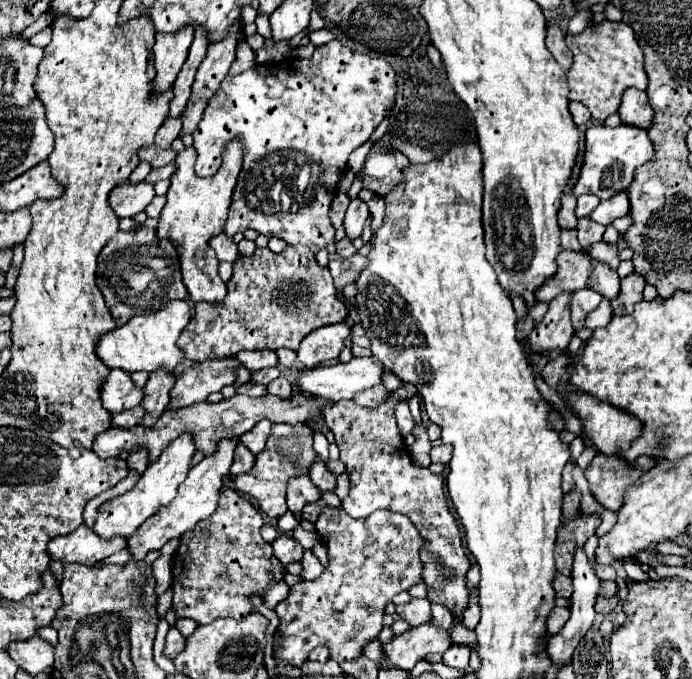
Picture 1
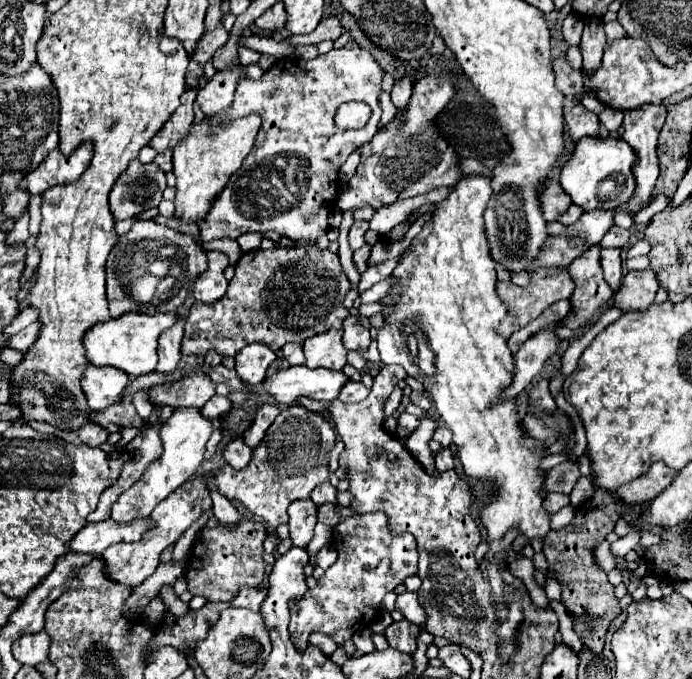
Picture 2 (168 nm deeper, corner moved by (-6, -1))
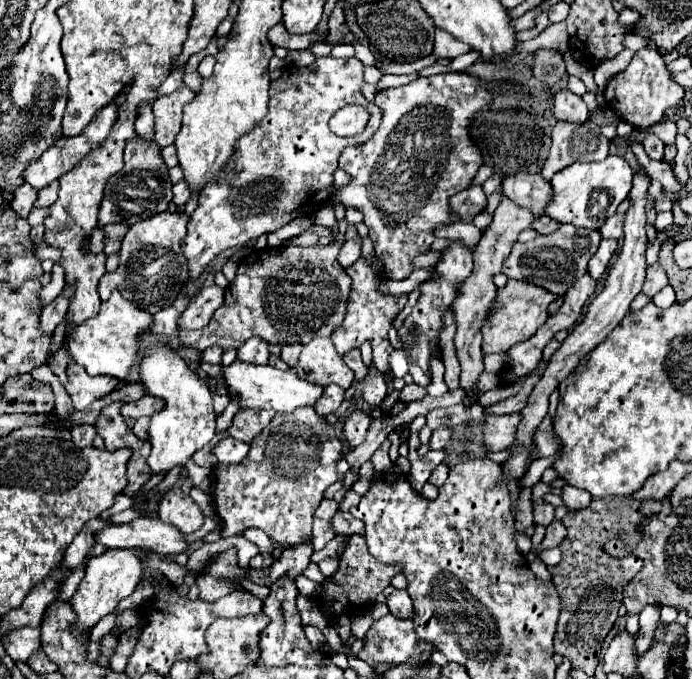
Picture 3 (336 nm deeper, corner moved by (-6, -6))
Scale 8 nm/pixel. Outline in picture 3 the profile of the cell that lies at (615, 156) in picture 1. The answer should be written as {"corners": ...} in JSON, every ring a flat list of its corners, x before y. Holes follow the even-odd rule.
{"corners":[[609,154,603,162,571,164,557,172,551,180,553,196,545,208,545,214,561,224,573,224,575,228,599,230,605,220,617,210,617,206,627,198,631,190,633,170,619,154]]}

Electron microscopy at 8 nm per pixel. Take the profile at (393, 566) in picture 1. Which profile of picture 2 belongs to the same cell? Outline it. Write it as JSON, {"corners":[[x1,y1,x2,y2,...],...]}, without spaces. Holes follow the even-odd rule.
{"corners":[[383,513,351,515,333,527,331,545,337,549,337,561,323,573,315,589,309,589,303,599,291,603,289,633,293,645,307,649,309,635,319,631,329,635,337,647,343,647,363,625,369,625,381,611,381,601,389,591,395,591,407,577,417,575,417,543,413,535,391,535]]}

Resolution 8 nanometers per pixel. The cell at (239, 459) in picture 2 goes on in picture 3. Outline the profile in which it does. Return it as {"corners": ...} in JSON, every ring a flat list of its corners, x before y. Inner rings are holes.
{"corners":[[227,436,225,440,221,440,217,446,213,446,211,450,219,462,223,464,239,464,247,452,249,452,249,444,243,444,241,440,235,440,231,436]]}

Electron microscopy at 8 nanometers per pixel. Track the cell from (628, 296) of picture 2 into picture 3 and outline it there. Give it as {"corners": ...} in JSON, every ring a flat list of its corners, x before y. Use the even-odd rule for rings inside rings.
{"corners":[[655,262,647,268,647,276,645,276,645,284,643,284,643,292,647,296,655,296,663,286,667,286,667,276,663,272,663,268]]}

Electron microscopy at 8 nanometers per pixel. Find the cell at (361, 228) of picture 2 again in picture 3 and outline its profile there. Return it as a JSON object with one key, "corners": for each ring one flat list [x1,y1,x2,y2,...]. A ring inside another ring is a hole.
{"corners":[[357,236,357,238,347,240,347,242,343,244,343,248,341,248,339,256,337,256,337,262,339,262,341,268,347,270,347,268,353,266,359,258,361,258,361,238]]}

